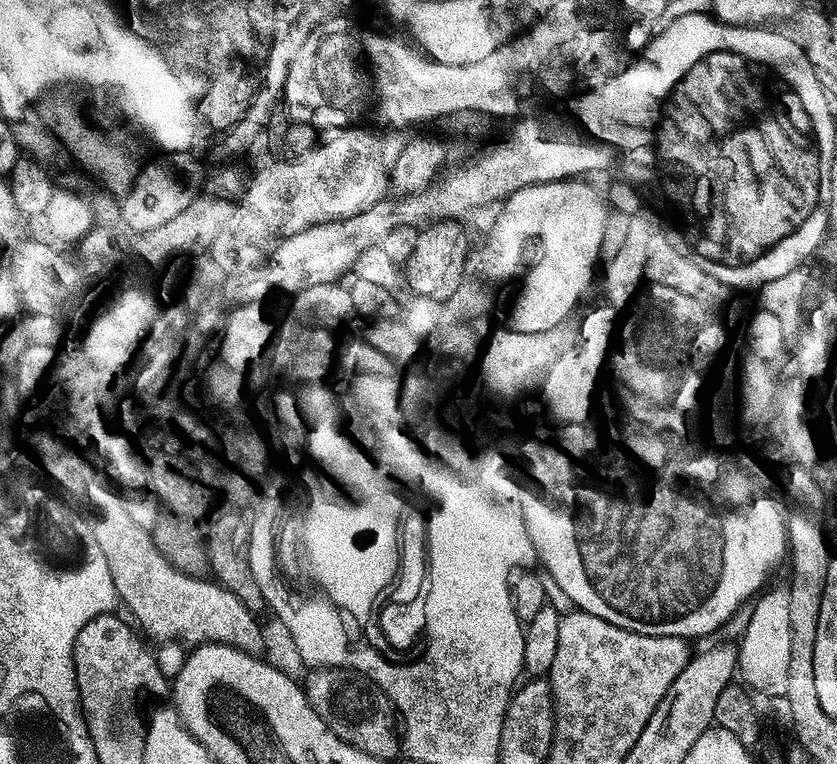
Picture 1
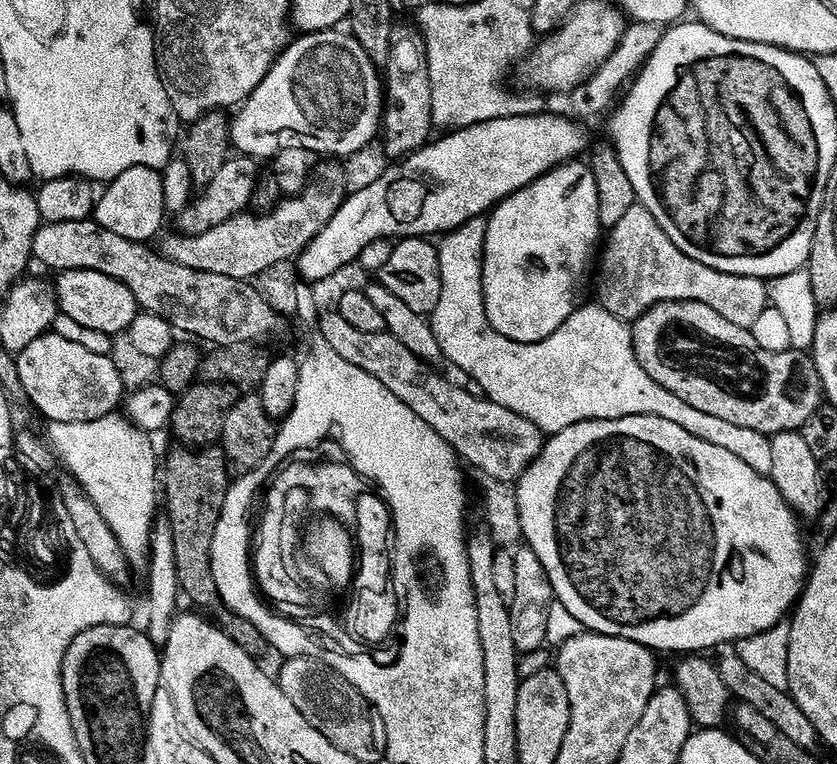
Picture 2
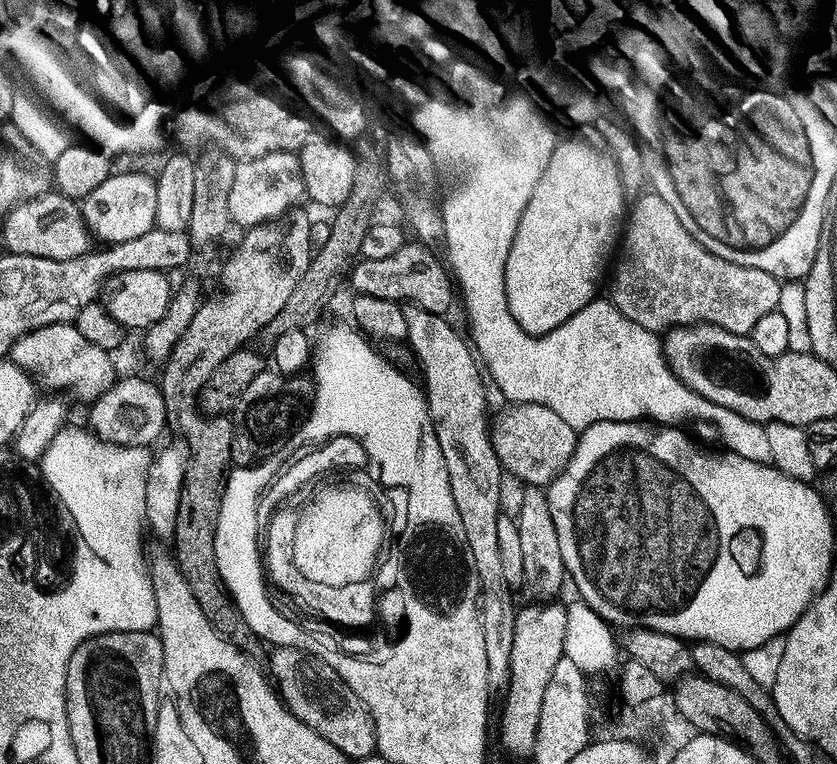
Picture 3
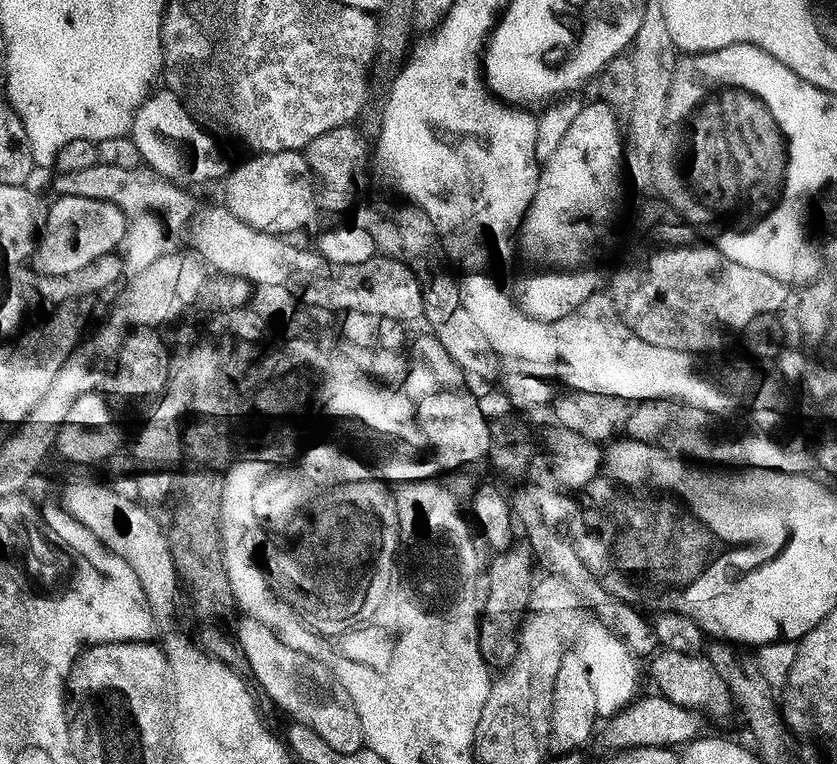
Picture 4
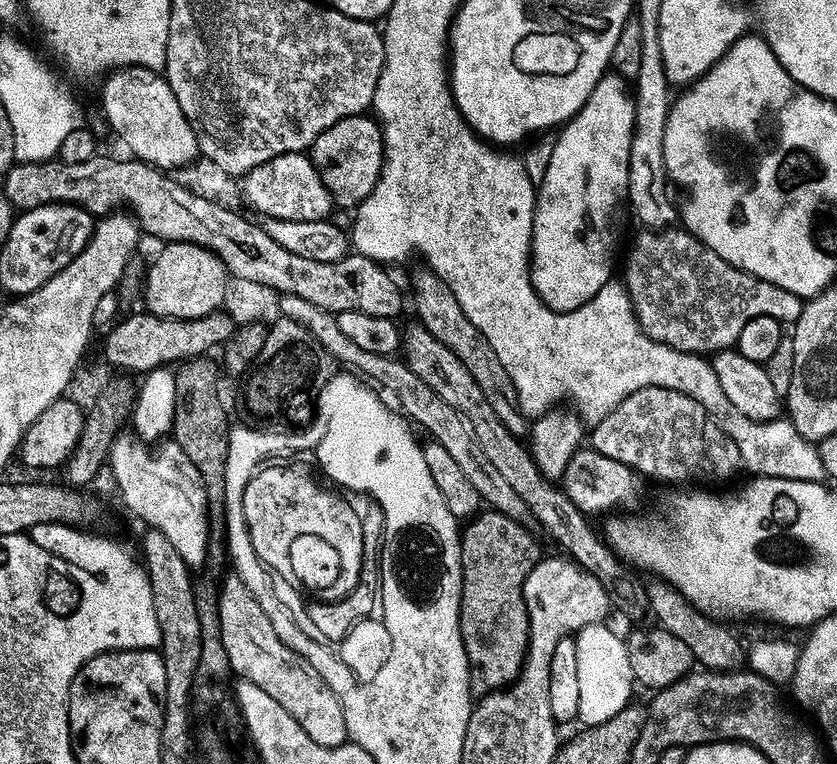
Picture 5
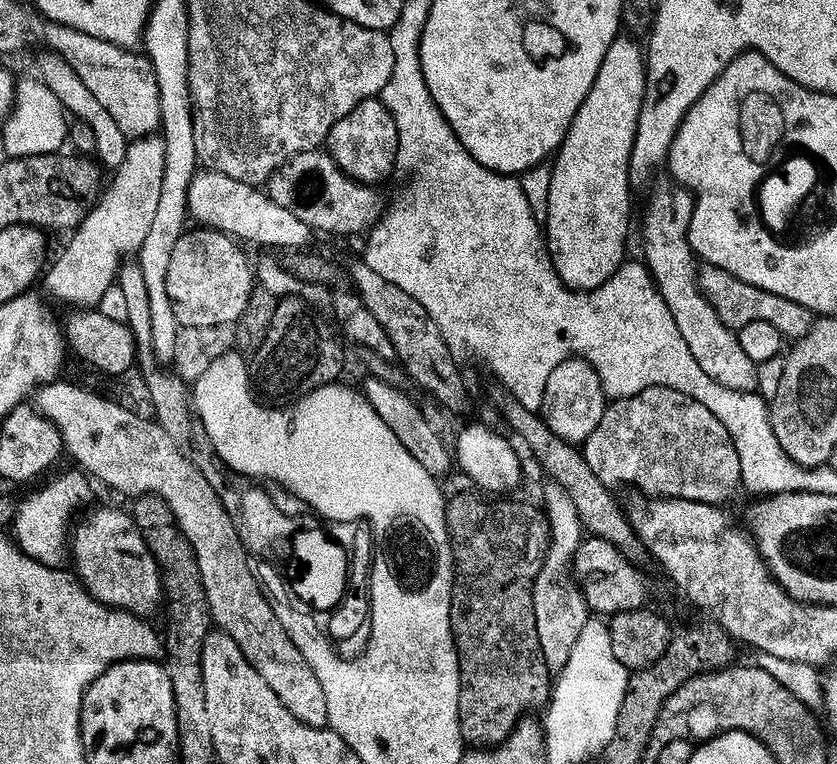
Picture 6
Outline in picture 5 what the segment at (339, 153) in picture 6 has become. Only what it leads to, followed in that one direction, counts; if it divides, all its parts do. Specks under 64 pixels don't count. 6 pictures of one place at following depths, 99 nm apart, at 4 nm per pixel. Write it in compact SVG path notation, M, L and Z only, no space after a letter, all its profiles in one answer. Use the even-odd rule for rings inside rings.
M371 115L347 116L322 130L310 149L312 165L318 170L333 201L348 210L355 209L372 193L384 165L384 135Z

